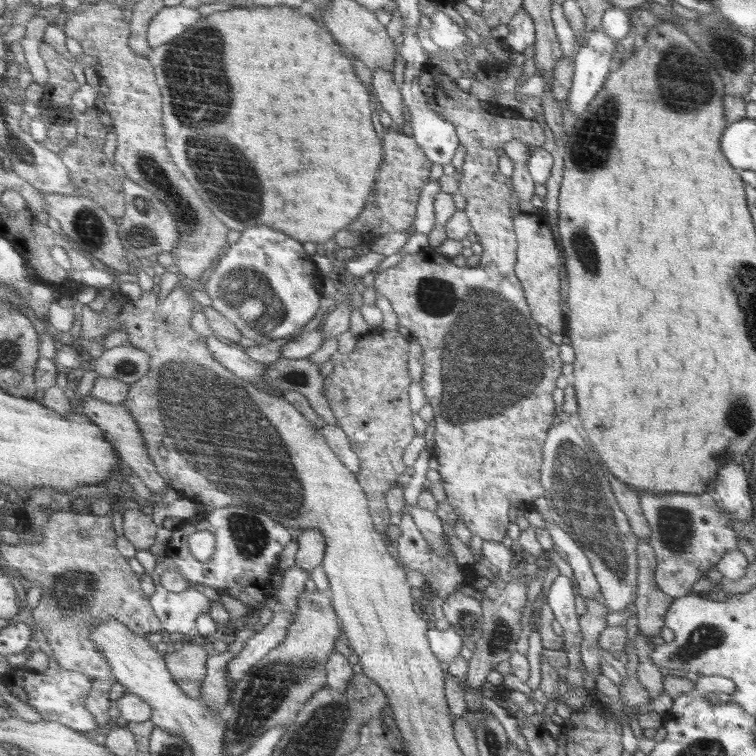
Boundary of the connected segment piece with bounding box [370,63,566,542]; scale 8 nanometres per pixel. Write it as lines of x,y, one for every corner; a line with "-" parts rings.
434,64
422,68
418,84
428,108
454,126
459,144
466,150
459,192
466,199
464,212
471,230
478,235
484,251
477,266
462,268
462,264
454,264
452,258
440,255
435,248
422,248
417,254
403,256
396,266
380,270
370,288
390,301
399,326
407,328
422,346
424,368
420,383
435,414
433,457
438,459
437,471
448,504
473,535
501,542
509,530
508,510
518,508
528,512
534,501
545,495
541,485
542,444
549,438
548,430
558,424
558,400
554,400
554,392
558,392
558,380
562,380
562,368
566,368
566,363
560,360
559,346
542,335
542,325
533,319
525,291
516,278
516,228
510,218
512,184
496,166
510,140
518,139
537,148
542,146
544,136
542,126
534,118
526,119
517,109
500,105
496,100
482,102
470,96

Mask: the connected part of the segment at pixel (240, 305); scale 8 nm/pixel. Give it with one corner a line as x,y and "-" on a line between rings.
268,226
250,228
244,230
240,240
219,257
218,266
208,274
199,289
208,294
208,298
212,300
211,307
230,320
243,338
256,341
258,345
266,345
304,328
320,310
323,274
308,260
310,254
310,251
304,252
298,240
286,236
284,232
272,230

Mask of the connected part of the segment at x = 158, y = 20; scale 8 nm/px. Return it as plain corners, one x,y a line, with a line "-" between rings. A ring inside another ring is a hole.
181,4
164,7
154,16
146,27
147,43
151,48
169,43
176,36
189,30
202,15
196,8
186,8

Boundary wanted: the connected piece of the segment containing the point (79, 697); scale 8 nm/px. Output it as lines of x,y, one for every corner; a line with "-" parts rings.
58,665
58,668
48,667
44,672
37,673
22,669
13,669
2,677
4,684
19,701
35,708
43,721
54,721
68,728
72,728
82,734
96,734
100,728
97,720
86,708
85,701
88,699
92,684
89,678
76,670
66,670

